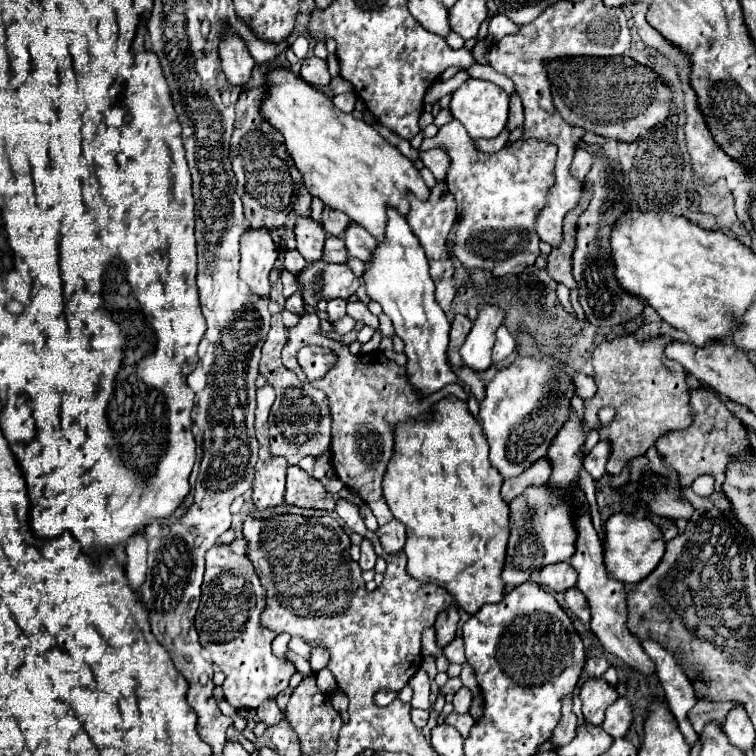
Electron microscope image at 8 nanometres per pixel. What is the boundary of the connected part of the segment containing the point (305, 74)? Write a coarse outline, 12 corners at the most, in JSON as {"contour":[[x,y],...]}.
{"contour":[[301,60],[301,78],[315,88],[331,82],[327,62]]}

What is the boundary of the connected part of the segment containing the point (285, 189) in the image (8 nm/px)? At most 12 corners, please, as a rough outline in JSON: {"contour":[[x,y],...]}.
{"contour":[[265,88],[239,94],[231,138],[251,228],[293,250],[311,194],[259,114]]}

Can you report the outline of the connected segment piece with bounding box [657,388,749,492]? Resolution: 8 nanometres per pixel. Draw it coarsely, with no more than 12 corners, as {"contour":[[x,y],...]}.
{"contour":[[691,392],[691,426],[657,450],[683,486],[749,452],[745,426],[713,392]]}

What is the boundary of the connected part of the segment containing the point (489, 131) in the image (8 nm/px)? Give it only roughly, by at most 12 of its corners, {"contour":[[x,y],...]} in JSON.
{"contour":[[471,78],[451,96],[451,114],[473,140],[499,136],[509,94]]}

